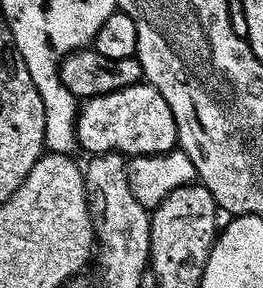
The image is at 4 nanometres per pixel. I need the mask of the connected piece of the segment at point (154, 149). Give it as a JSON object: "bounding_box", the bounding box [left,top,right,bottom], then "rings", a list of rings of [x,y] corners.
{"bounding_box":[76,83,180,159],"rings":[[[147,83],[126,87],[110,95],[87,98],[78,109],[76,139],[79,148],[89,155],[121,154],[128,159],[163,157],[180,144],[178,123],[174,111],[170,111],[170,103]]]}

